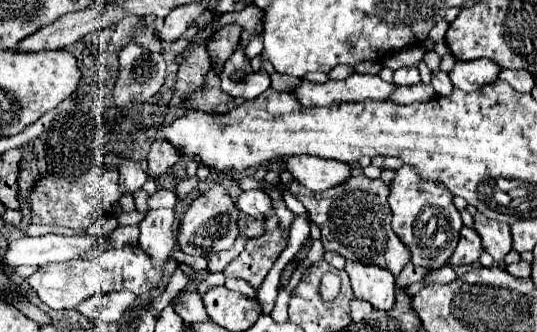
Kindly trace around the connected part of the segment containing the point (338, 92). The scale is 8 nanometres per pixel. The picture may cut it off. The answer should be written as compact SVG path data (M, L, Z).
M353 73L343 81L327 81L327 83L311 83L301 81L301 85L293 91L303 107L311 105L331 105L331 103L347 103L347 101L383 101L395 89L393 83L385 83L379 75L359 75Z

